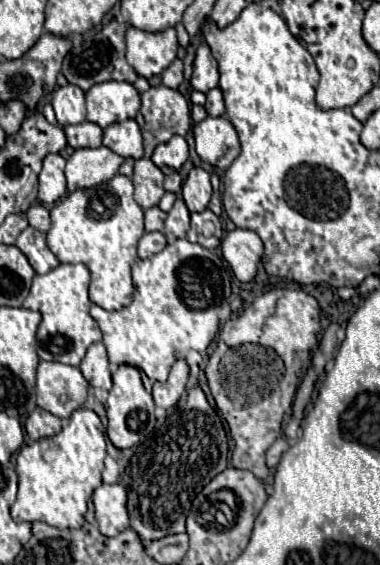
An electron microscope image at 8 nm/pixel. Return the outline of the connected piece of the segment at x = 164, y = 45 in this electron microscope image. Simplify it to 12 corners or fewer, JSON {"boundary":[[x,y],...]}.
{"boundary":[[175,28],[125,32],[125,58],[143,78],[177,58]]}

